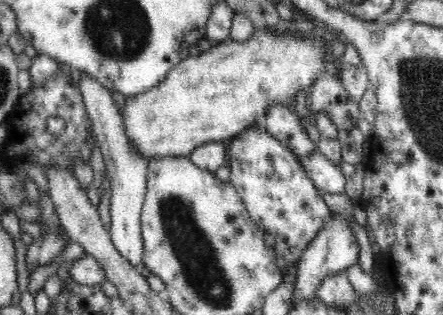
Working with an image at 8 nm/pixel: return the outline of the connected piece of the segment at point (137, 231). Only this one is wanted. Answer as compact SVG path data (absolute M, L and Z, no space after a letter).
M82 73L78 85L83 95L87 115L93 124L95 139L101 148L108 180L111 182L111 225L109 231L111 240L121 256L146 277L147 273L142 263L142 259L144 259L144 240L142 239L140 221L147 190L147 171L150 159L135 151L135 147L130 145L130 140L124 131L122 114L116 108L114 100L112 100L110 89L95 81L86 73Z

